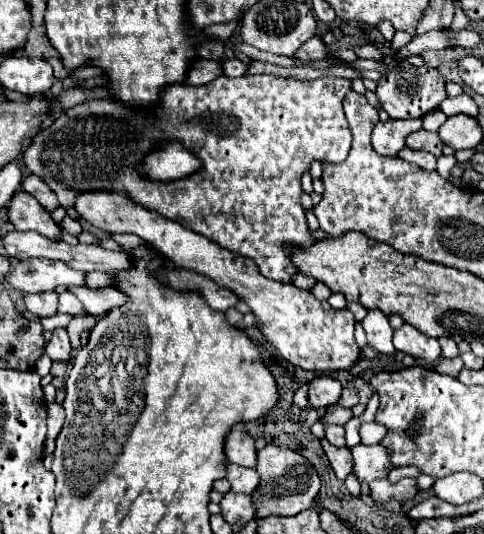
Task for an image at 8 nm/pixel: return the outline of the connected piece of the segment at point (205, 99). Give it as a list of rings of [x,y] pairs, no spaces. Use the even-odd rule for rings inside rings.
[[[219,75],[211,83],[199,87],[169,85],[151,107],[127,105],[113,97],[85,101],[61,111],[47,129],[41,129],[23,153],[23,163],[29,173],[41,177],[49,185],[59,205],[65,209],[73,207],[75,197],[81,193],[113,191],[205,235],[233,253],[253,259],[265,277],[289,283],[297,269],[289,261],[289,251],[283,249],[283,245],[309,247],[315,241],[309,235],[305,211],[299,203],[301,175],[309,169],[313,159],[321,163],[341,163],[347,157],[351,131],[341,103],[349,89],[351,85],[343,79],[299,81],[275,75],[241,75],[231,79]],[[171,141],[179,141],[187,151],[199,157],[201,169],[169,183],[157,183],[139,173],[145,155],[161,143]]]

